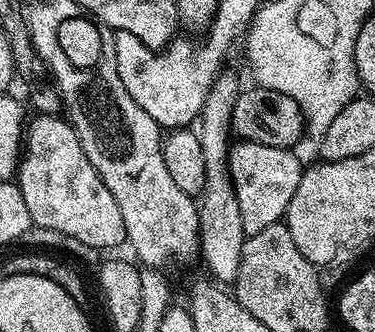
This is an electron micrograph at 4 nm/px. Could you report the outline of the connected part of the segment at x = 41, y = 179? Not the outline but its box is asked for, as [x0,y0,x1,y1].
[17,115,127,251]

